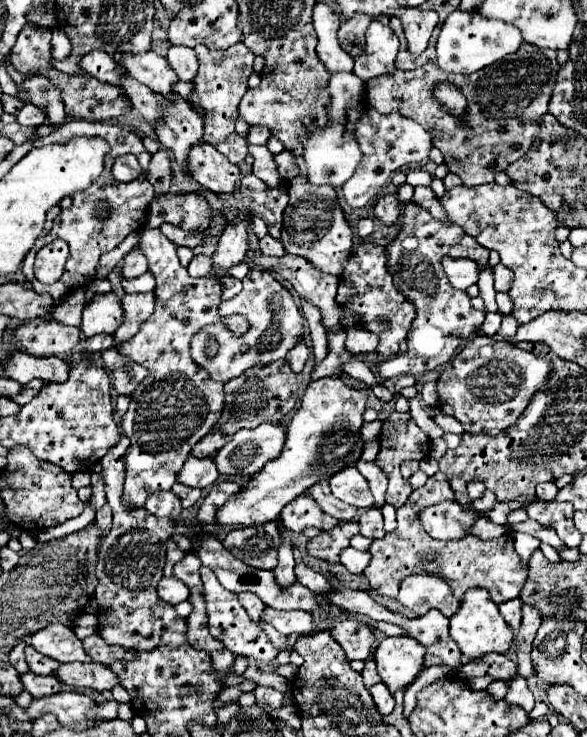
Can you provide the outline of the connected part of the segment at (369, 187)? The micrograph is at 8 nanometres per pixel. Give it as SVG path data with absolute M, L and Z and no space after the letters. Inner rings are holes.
M368 106L362 112L362 118L358 122L358 142L362 146L362 162L350 182L342 188L344 200L352 208L364 208L386 184L390 174L398 170L400 166L406 166L410 162L421 162L429 160L430 148L432 148L432 138L430 132L426 132L418 122L404 118L398 112L392 114L378 114L376 110L370 110Z

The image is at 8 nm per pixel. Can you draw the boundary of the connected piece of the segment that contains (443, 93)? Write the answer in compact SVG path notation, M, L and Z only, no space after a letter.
M440 84L436 88L436 94L434 94L440 102L444 102L444 108L450 110L450 114L454 116L460 116L464 110L466 110L466 98L460 94L460 90L456 86L450 86L450 84Z

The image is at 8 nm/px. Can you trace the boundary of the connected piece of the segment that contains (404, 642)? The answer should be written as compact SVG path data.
M388 636L378 644L374 660L382 682L392 694L406 688L418 676L422 670L424 652L424 646L410 636Z

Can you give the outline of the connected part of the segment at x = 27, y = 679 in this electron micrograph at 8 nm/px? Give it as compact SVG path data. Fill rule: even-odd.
M26 672L20 676L20 680L34 698L44 698L60 692L60 682L56 676L38 676L38 674Z

